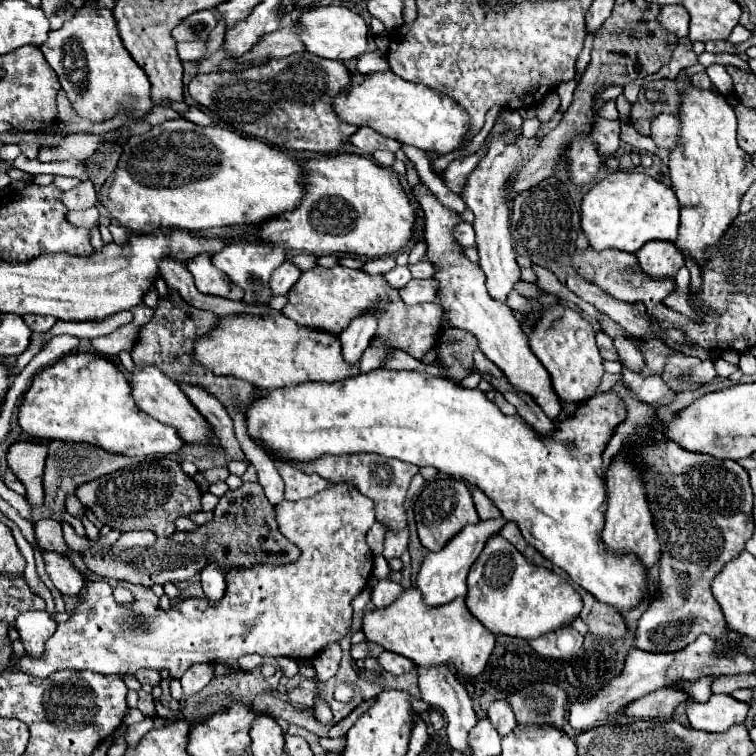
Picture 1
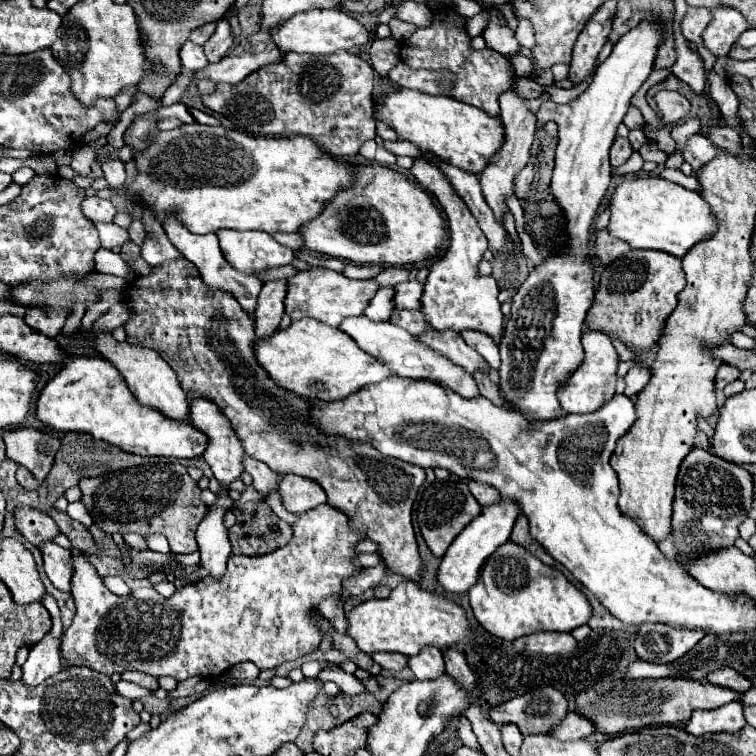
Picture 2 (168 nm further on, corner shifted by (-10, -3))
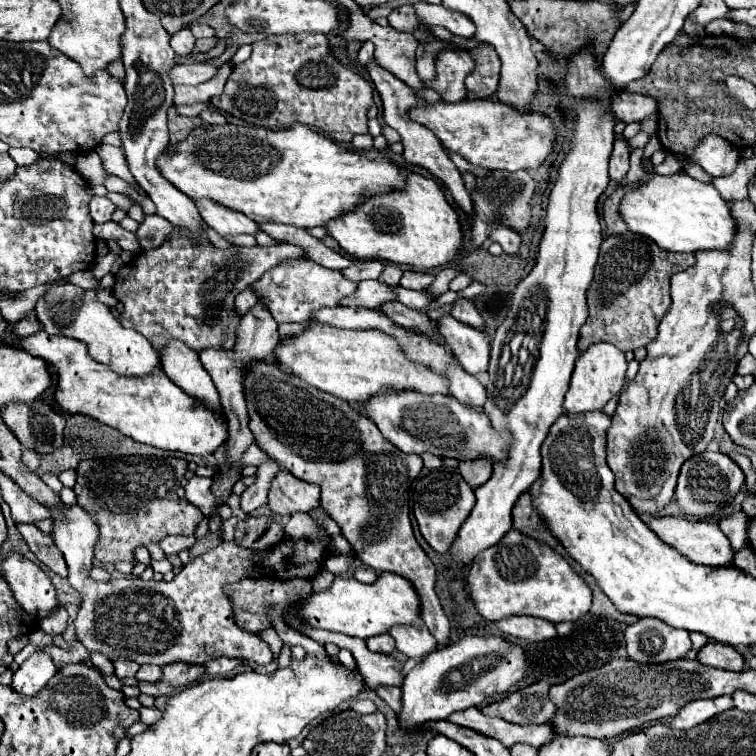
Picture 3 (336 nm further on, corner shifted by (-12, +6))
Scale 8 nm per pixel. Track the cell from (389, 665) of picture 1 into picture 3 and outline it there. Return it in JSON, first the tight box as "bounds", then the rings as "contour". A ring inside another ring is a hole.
{"bounds":[366,633,396,655],"contour":[[[388,633],[368,637],[368,639],[366,639],[366,647],[368,647],[370,651],[378,651],[378,653],[386,653],[386,655],[390,655],[390,653],[396,649],[396,647],[394,647],[394,639],[392,639]]]}

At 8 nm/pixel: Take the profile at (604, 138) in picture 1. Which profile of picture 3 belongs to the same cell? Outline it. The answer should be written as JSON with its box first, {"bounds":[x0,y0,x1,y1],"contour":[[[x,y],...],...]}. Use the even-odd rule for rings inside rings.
{"bounds":[610,139,630,183],"contour":[[[616,139],[612,155],[610,155],[610,179],[612,181],[622,183],[622,179],[626,177],[626,173],[630,169],[628,157],[630,157],[630,149],[626,147],[626,143],[622,139]]]}

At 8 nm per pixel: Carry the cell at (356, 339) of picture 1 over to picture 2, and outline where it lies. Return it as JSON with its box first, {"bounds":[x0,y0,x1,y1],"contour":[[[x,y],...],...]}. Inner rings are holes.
{"bounds":[366,286,396,322],"contour":[[[384,286],[376,292],[376,296],[370,300],[368,308],[366,308],[366,316],[372,320],[372,322],[388,322],[392,312],[396,310],[394,306],[394,288],[392,286]]]}

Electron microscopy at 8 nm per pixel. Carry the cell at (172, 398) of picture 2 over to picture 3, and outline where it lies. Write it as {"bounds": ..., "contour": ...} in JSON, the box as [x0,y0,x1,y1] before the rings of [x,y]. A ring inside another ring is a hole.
{"bounds":[34,285,162,377],"contour":[[[50,285],[46,293],[36,301],[34,313],[48,335],[62,335],[86,343],[92,359],[108,365],[116,373],[140,377],[162,369],[156,349],[136,329],[122,327],[106,303],[84,299],[84,291],[76,285]]]}

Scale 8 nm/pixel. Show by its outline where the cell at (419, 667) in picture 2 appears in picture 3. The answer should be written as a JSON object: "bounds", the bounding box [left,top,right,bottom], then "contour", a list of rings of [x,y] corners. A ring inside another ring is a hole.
{"bounds":[388,619,436,659],"contour":[[[416,619],[410,625],[394,625],[388,633],[394,637],[396,649],[406,657],[422,659],[436,649],[436,639],[428,627],[424,627],[422,619]]]}

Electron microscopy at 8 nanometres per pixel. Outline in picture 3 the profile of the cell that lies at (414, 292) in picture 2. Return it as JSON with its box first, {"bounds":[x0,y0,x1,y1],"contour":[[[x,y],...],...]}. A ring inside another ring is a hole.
{"bounds":[340,281,394,309],"contour":[[[360,281],[356,291],[352,295],[344,297],[344,301],[340,301],[340,305],[376,309],[386,301],[394,301],[392,289],[394,289],[392,285],[384,285],[380,281]]]}

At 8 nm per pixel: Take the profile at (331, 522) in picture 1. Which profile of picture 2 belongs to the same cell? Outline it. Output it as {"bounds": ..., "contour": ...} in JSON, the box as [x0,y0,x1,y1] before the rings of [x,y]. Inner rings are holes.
{"bounds":[62,502,366,682],"contour":[[[328,502],[316,506],[316,508],[308,510],[308,512],[298,514],[298,522],[292,524],[292,532],[294,532],[294,536],[292,536],[290,544],[286,544],[286,546],[280,548],[278,552],[272,552],[272,554],[266,554],[266,556],[234,556],[234,554],[232,554],[230,560],[228,560],[226,576],[224,576],[222,580],[214,580],[212,576],[206,576],[204,580],[200,580],[200,582],[196,582],[196,584],[178,588],[170,598],[160,596],[154,588],[138,588],[138,590],[130,592],[128,596],[116,596],[116,594],[112,594],[112,592],[104,586],[104,582],[100,580],[100,576],[96,574],[96,568],[94,568],[88,560],[84,560],[82,552],[78,552],[78,550],[74,548],[74,550],[72,550],[72,556],[74,556],[74,562],[76,562],[76,574],[74,574],[74,578],[72,578],[72,596],[74,596],[74,604],[76,604],[76,616],[74,616],[70,628],[64,632],[64,640],[62,640],[62,658],[68,662],[68,666],[88,666],[88,668],[92,668],[92,670],[96,670],[96,672],[102,672],[102,674],[106,674],[106,676],[112,676],[114,672],[120,672],[120,674],[122,674],[122,672],[126,672],[126,670],[138,670],[138,672],[146,672],[146,674],[152,674],[152,676],[172,676],[172,678],[176,678],[176,680],[180,682],[180,680],[186,680],[186,678],[190,678],[190,676],[218,678],[218,676],[222,676],[224,672],[228,672],[234,664],[246,662],[246,660],[254,662],[260,670],[264,670],[264,668],[276,668],[276,666],[282,664],[284,660],[296,660],[296,658],[302,658],[302,656],[314,652],[314,650],[318,648],[320,640],[322,640],[322,632],[320,632],[320,628],[318,628],[318,618],[322,618],[322,614],[320,614],[318,606],[320,606],[322,600],[326,600],[326,598],[330,598],[330,596],[342,596],[342,592],[344,592],[344,586],[342,586],[344,580],[362,572],[362,566],[358,566],[358,564],[354,562],[354,558],[358,556],[356,544],[362,542],[366,536],[364,536],[360,530],[352,528],[350,518],[348,518],[342,510],[330,506]]]}

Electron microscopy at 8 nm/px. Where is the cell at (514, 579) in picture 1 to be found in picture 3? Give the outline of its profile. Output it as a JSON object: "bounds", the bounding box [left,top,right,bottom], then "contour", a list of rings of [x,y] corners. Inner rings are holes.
{"bounds":[468,529,592,623],"contour":[[[510,529],[500,543],[474,557],[468,587],[474,607],[488,621],[506,619],[508,615],[532,615],[550,623],[576,621],[586,615],[592,605],[590,587],[568,561],[546,543],[526,537],[516,529]]]}

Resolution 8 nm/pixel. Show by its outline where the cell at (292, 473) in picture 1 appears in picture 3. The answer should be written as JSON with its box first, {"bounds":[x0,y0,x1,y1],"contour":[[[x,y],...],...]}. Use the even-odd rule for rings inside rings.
{"bounds":[268,469,320,515],"contour":[[[280,469],[278,473],[276,473],[276,477],[272,479],[272,485],[270,485],[270,489],[268,489],[268,507],[270,507],[270,511],[274,513],[274,515],[292,515],[292,513],[296,513],[296,511],[302,511],[302,513],[308,513],[308,511],[312,511],[314,507],[318,507],[318,503],[320,503],[320,487],[316,487],[316,485],[312,485],[312,483],[304,483],[304,481],[300,481],[300,479],[296,479],[290,471],[286,471],[286,469]]]}

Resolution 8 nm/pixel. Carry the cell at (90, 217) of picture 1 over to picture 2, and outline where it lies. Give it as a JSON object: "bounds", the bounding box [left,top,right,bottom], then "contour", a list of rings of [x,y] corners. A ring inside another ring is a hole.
{"bounds":[94,222,128,248],"contour":[[[96,222],[94,224],[100,232],[100,242],[102,242],[102,248],[116,248],[116,246],[122,246],[126,240],[128,240],[128,232],[118,228],[116,224],[106,224],[106,222]]]}

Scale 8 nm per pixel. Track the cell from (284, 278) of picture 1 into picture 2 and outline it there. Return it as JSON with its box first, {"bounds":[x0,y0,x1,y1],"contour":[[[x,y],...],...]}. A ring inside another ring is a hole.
{"bounds":[254,280,288,338],"contour":[[[288,280],[264,282],[262,292],[258,296],[256,312],[254,312],[256,338],[266,338],[280,326],[286,294],[288,294]]]}

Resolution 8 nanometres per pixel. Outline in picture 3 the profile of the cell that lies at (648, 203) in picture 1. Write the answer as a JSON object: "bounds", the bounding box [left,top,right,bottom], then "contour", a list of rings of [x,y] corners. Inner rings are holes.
{"bounds":[622,173,736,253],"contour":[[[652,173],[642,187],[630,191],[624,197],[622,219],[624,219],[624,223],[628,225],[630,231],[646,235],[658,247],[662,247],[666,251],[676,251],[676,253],[728,251],[732,247],[732,241],[734,241],[734,235],[736,235],[736,219],[730,211],[730,203],[720,197],[720,193],[716,191],[716,187],[712,183],[696,181],[686,173],[674,173],[674,175],[666,175],[666,177]]]}

